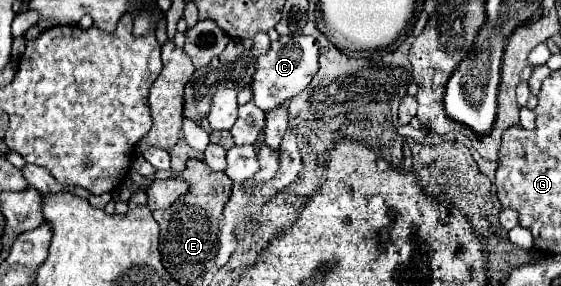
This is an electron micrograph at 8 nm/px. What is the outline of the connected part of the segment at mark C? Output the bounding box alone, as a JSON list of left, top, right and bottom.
[250,35,318,113]

